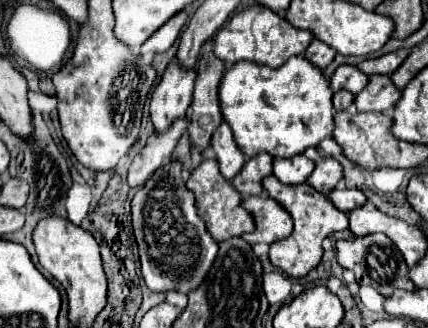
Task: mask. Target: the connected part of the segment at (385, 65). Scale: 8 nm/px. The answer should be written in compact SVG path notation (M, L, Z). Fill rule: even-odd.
M401 48L401 50L389 52L389 54L377 56L377 58L363 60L363 62L359 64L359 70L365 72L367 76L373 76L373 74L393 74L393 72L403 64L403 60L405 60L407 56L409 56L409 50L407 50L407 48Z

